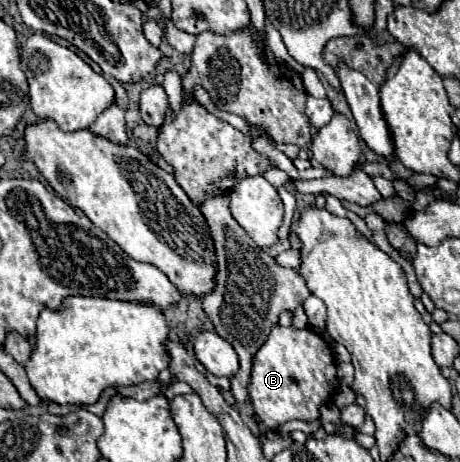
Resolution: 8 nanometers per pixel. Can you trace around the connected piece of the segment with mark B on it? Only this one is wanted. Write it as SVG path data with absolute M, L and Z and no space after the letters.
M274 325L266 343L252 359L248 397L266 429L280 429L292 419L314 421L318 409L332 401L338 387L336 363L330 345L314 329Z

